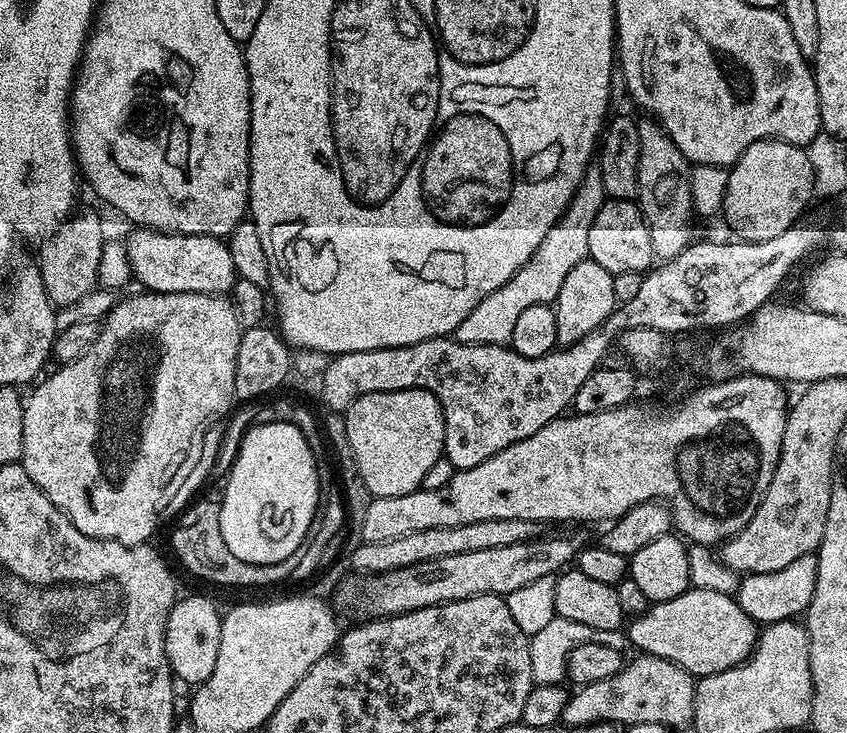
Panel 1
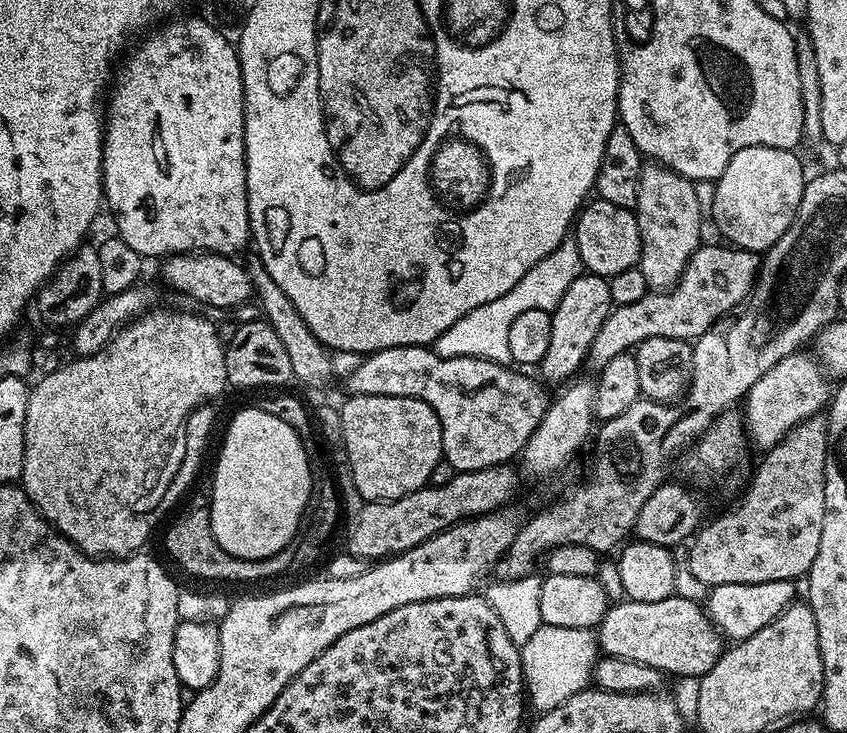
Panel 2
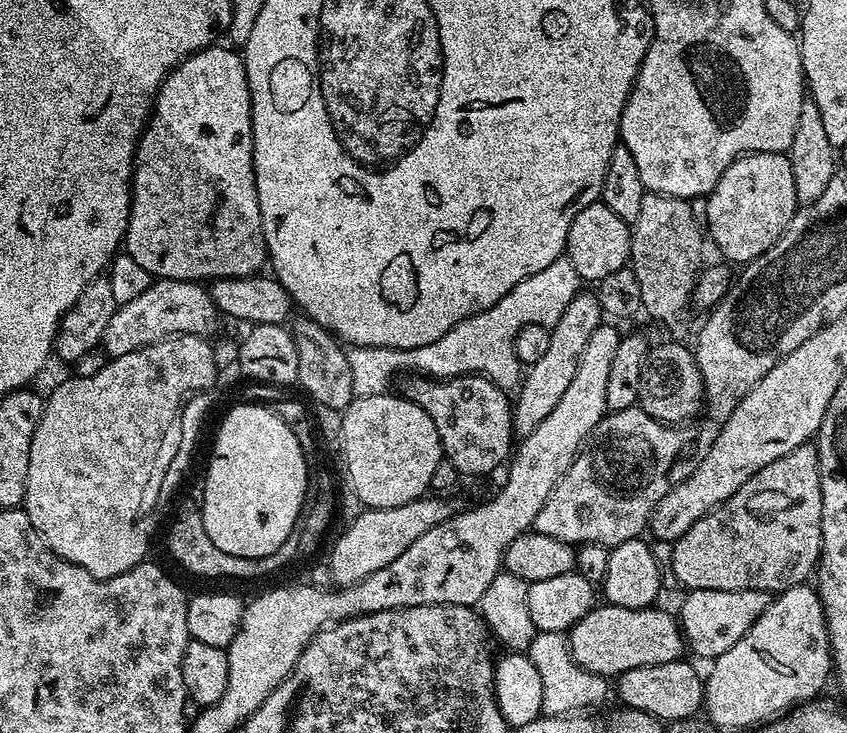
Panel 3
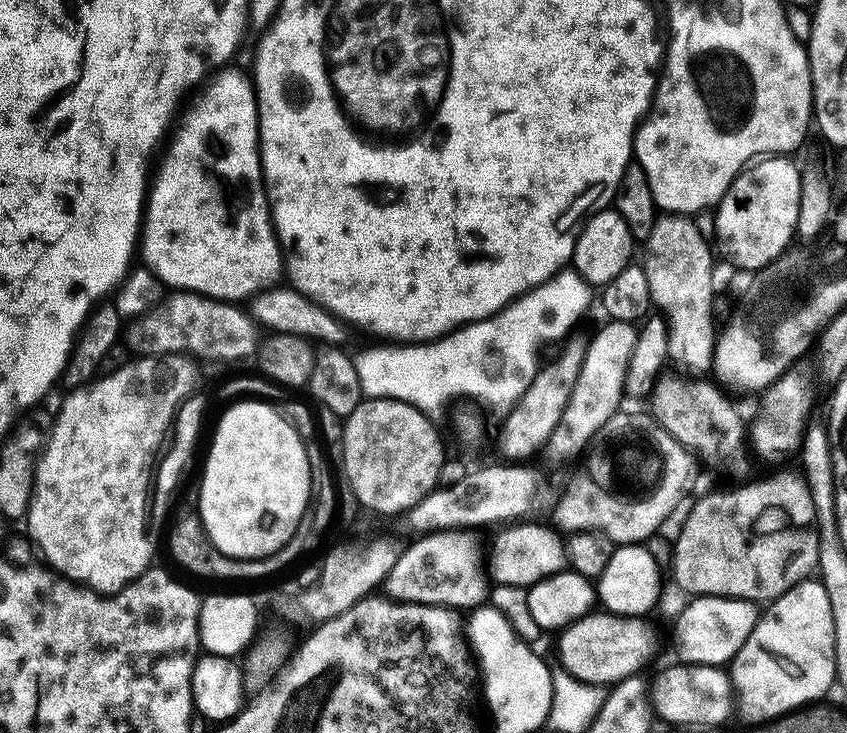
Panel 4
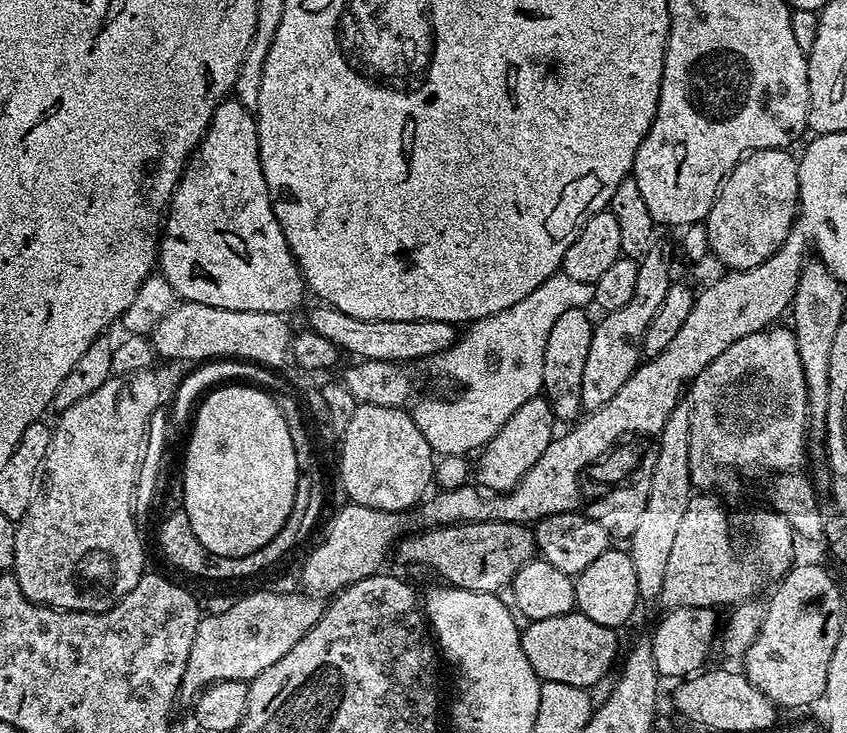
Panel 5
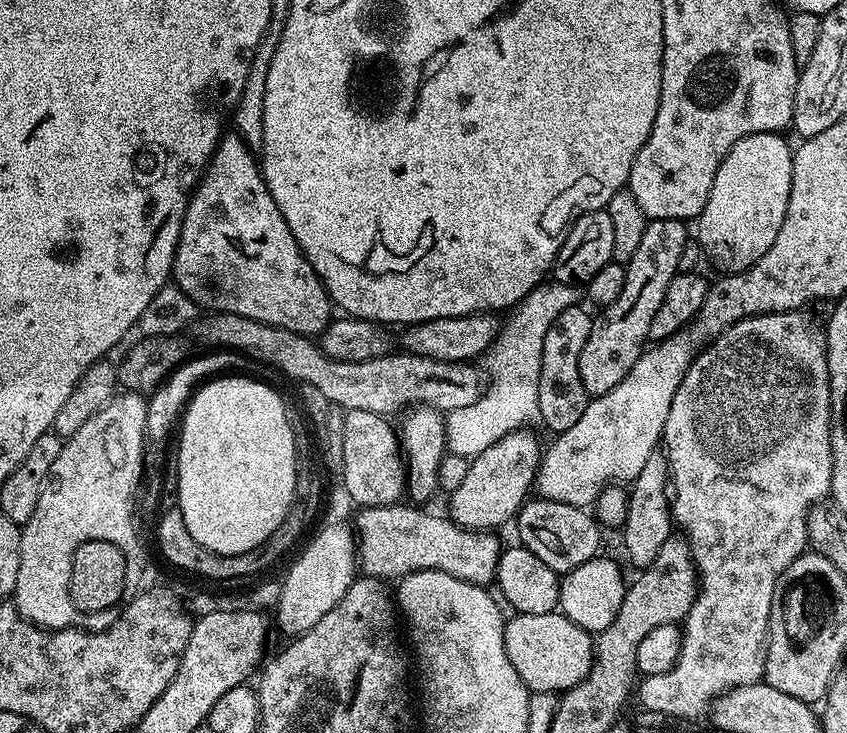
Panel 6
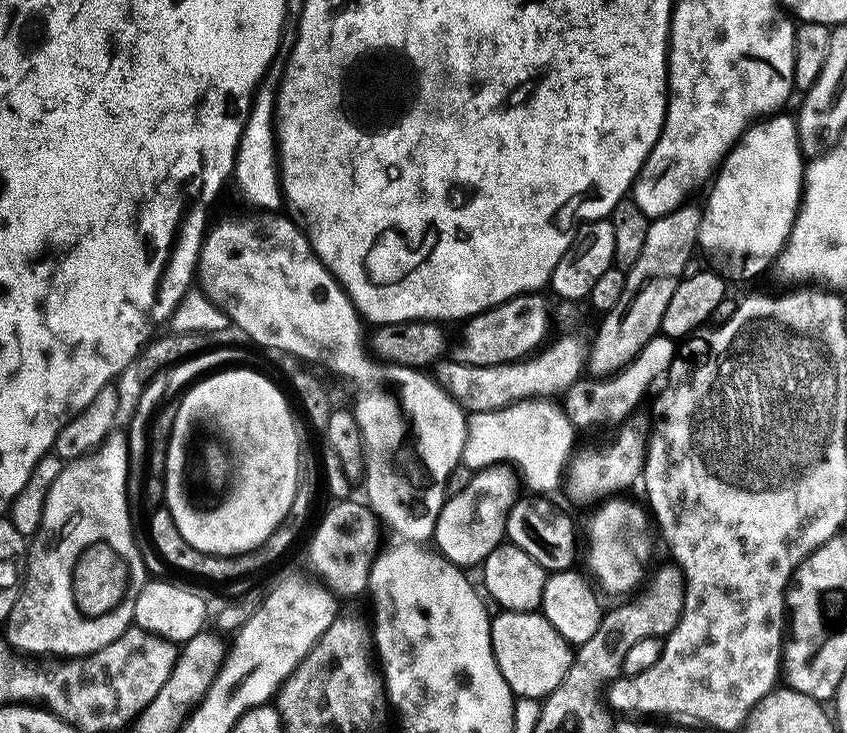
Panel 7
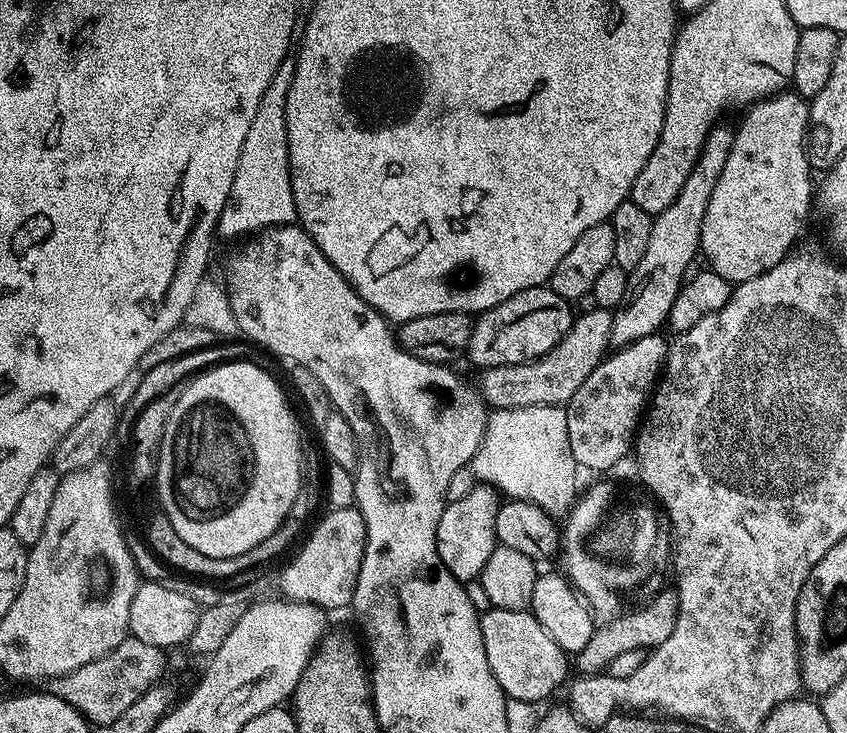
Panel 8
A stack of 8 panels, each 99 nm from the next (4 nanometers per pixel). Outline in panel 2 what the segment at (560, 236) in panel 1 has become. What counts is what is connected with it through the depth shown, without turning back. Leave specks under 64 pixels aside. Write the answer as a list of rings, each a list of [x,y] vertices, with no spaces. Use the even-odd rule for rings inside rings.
[[[565,238],[554,251],[546,254],[546,258],[542,258],[542,262],[538,262],[538,266],[534,266],[520,279],[514,290],[506,290],[502,298],[494,298],[494,302],[486,302],[486,306],[470,310],[466,318],[458,318],[458,322],[454,322],[454,326],[450,326],[446,334],[437,338],[435,352],[442,358],[482,358],[499,364],[508,364],[511,361],[509,333],[514,318],[526,310],[555,312],[570,282],[574,282],[574,278],[581,276],[584,271],[582,254],[578,254],[575,239]]]

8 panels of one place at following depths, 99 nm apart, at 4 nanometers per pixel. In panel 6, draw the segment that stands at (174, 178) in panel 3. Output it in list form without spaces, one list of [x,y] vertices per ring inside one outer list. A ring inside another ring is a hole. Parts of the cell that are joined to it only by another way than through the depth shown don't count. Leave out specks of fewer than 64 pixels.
[[[221,135],[199,184],[188,197],[188,209],[172,263],[175,283],[197,305],[204,307],[205,304],[208,307],[205,309],[238,314],[275,328],[285,328],[299,336],[319,337],[330,323],[334,305],[324,284],[302,254],[294,234],[290,234],[290,226],[286,226],[286,218],[282,218],[266,186],[257,157],[252,157],[253,149],[243,136],[228,135]]]

